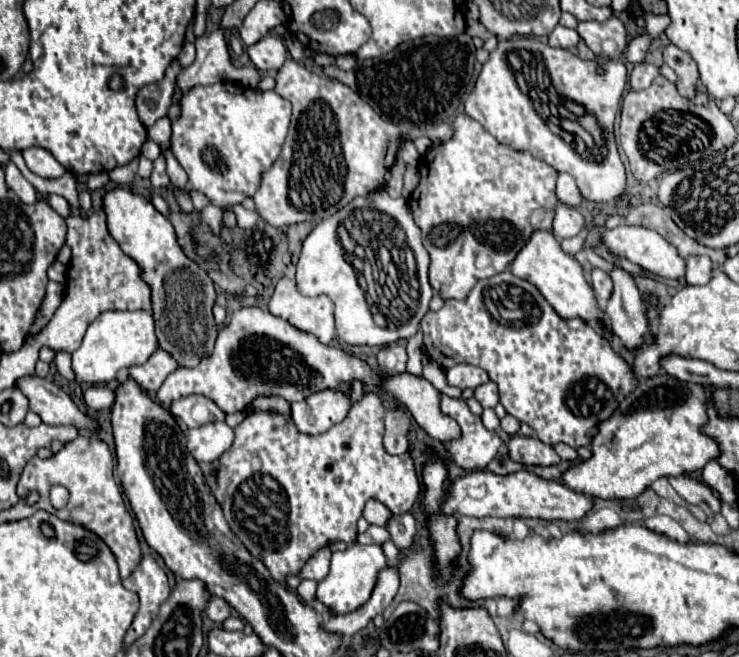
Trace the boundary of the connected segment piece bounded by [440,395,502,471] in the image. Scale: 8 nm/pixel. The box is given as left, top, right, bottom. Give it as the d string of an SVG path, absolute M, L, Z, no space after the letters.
M442 395L440 407L446 415L454 417L462 429L460 439L444 443L450 457L462 469L468 469L468 471L486 469L486 465L496 457L496 453L502 445L502 439L494 431L488 431L482 425L478 415L470 413L466 401Z

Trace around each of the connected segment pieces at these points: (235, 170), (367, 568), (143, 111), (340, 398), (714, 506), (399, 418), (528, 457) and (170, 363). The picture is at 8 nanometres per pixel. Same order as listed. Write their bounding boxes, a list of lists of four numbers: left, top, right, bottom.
[[170,83,290,207],[318,545,386,615],[136,61,180,127],[292,391,350,435],[670,477,720,523],[384,409,408,455],[506,433,560,465],[130,349,178,393]]

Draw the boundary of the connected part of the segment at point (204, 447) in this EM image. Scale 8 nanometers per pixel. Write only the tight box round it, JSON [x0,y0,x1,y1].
[188,423,234,463]

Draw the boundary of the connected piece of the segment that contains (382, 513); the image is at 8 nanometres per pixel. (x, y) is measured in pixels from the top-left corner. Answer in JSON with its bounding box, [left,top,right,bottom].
[364,501,394,527]

